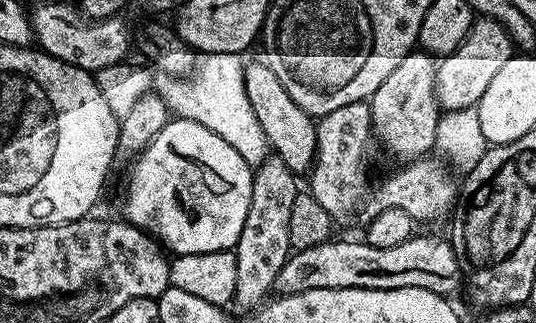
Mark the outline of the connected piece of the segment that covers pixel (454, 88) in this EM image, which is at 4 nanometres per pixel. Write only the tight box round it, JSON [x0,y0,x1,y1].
[435,17,513,111]

